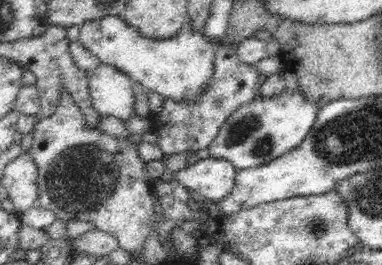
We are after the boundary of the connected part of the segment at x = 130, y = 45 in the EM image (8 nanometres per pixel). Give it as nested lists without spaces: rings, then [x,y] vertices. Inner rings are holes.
[[[103,16],[81,24],[78,42],[99,59],[100,65],[116,67],[131,81],[141,83],[146,92],[157,92],[173,101],[192,101],[200,97],[215,68],[217,43],[207,39],[185,27],[173,38],[154,40],[129,27],[120,16]]]

